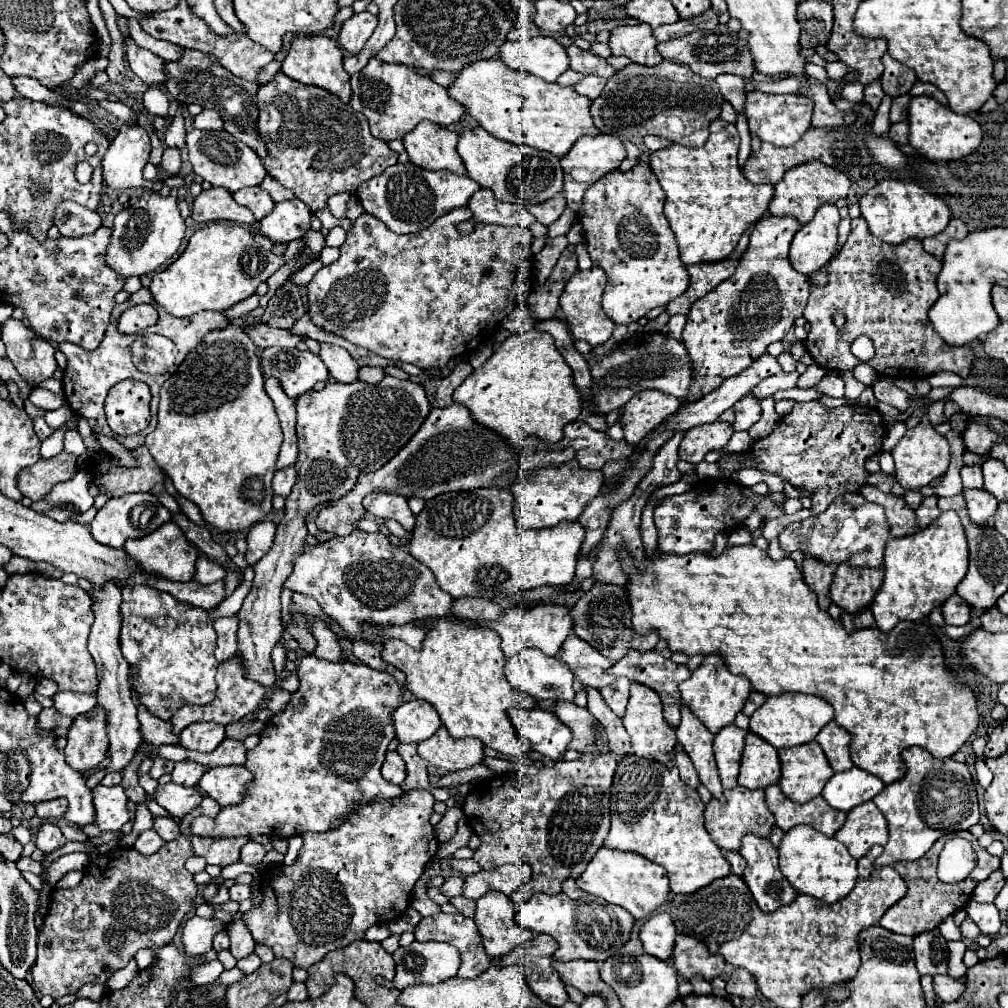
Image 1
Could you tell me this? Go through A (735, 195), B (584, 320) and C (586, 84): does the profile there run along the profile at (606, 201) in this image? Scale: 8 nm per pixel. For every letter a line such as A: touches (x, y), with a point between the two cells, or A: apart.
A: touches (665, 215)
B: touches (603, 293)
C: apart

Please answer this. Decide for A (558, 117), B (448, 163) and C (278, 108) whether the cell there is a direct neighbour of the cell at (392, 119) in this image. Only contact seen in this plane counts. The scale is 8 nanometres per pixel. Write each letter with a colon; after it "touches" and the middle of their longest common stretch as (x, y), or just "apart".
A: touches (456, 100)
B: touches (424, 120)
C: touches (367, 122)

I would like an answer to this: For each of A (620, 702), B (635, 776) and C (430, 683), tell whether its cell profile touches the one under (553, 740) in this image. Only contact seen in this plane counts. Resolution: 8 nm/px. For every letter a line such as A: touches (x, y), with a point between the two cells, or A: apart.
A: apart
B: apart
C: touches (514, 726)

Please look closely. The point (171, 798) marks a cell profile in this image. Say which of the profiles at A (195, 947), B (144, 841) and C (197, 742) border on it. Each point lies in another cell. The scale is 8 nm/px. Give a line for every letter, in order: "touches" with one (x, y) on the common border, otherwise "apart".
A: apart
B: apart
C: apart

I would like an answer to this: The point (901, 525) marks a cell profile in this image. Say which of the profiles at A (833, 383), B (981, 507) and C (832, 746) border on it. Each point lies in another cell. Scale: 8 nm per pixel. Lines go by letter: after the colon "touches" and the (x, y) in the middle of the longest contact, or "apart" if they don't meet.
A: apart
B: apart
C: apart

